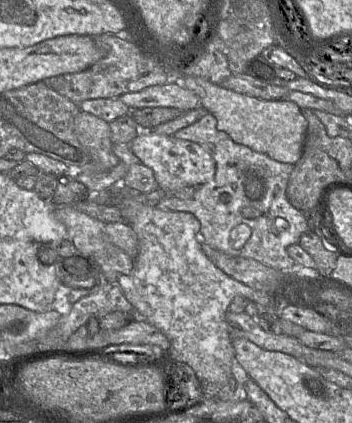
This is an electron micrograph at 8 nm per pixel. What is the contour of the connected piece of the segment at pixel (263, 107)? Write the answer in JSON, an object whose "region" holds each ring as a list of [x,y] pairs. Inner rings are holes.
{"region":[[[183,76],[183,85],[201,99],[201,106],[217,119],[217,129],[226,132],[234,142],[264,153],[270,158],[295,164],[303,153],[308,122],[293,101],[263,100],[211,83],[199,76]]]}

